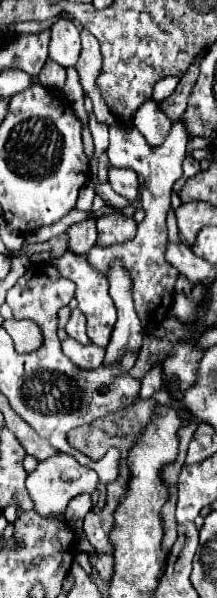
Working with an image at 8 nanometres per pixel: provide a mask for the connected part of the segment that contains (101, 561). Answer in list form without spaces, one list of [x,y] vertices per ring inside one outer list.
[[[96,553],[92,557],[92,567],[98,571],[100,579],[108,581],[110,579],[110,571],[112,571],[112,555],[104,555],[104,553]]]

